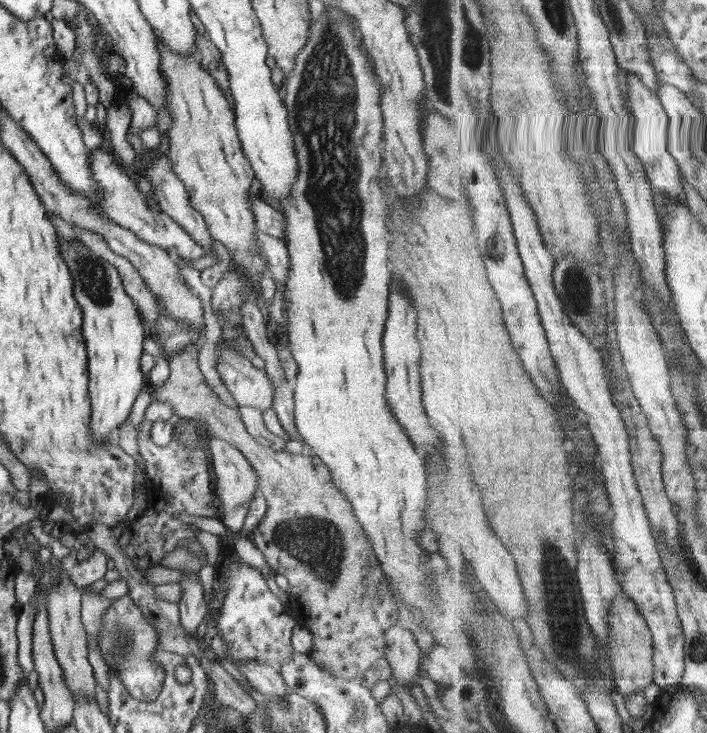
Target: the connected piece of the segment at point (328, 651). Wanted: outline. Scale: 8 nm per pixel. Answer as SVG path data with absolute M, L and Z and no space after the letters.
M190 342L185 351L169 360L170 378L163 385L153 385L151 398L170 404L181 418L201 420L207 437L216 437L230 443L248 459L258 477L257 490L267 504L266 514L249 535L256 548L262 552L268 566L275 574L282 574L290 587L289 611L300 626L310 630L312 649L310 656L317 665L324 665L337 677L350 680L370 674L373 664L386 655L386 632L397 625L398 608L389 592L389 584L374 554L372 543L346 495L333 483L328 465L312 453L293 454L276 451L260 445L245 429L238 410L224 405L211 391L198 365L201 342Z

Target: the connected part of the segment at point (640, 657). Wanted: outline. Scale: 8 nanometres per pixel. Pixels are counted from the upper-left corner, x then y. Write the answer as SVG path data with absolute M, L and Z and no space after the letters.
M628 593L618 594L612 604L610 614L610 630L612 644L610 644L610 659L617 678L617 686L624 696L642 692L655 682L657 675L656 652L657 642L653 628L643 616L639 605L633 601Z

